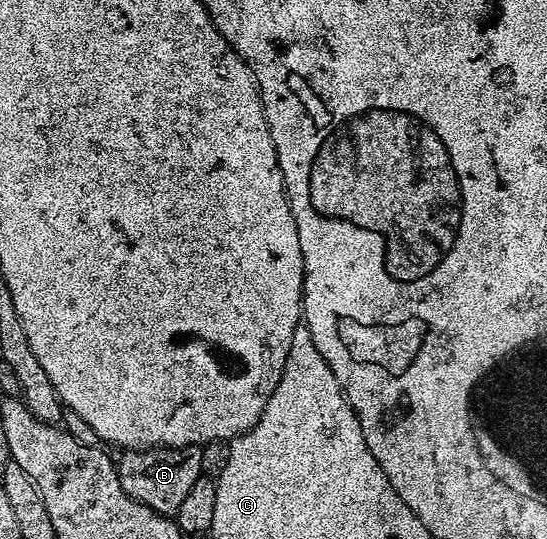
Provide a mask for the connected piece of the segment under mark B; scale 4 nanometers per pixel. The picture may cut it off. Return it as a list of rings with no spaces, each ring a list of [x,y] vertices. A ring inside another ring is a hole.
[[[156,446],[154,450],[126,451],[122,455],[124,458],[118,459],[117,462],[121,488],[125,488],[125,492],[133,500],[153,508],[155,514],[173,516],[181,508],[181,503],[185,500],[186,494],[189,493],[189,488],[193,488],[193,484],[197,484],[197,480],[204,477],[201,468],[202,455],[202,449],[198,446]]]

